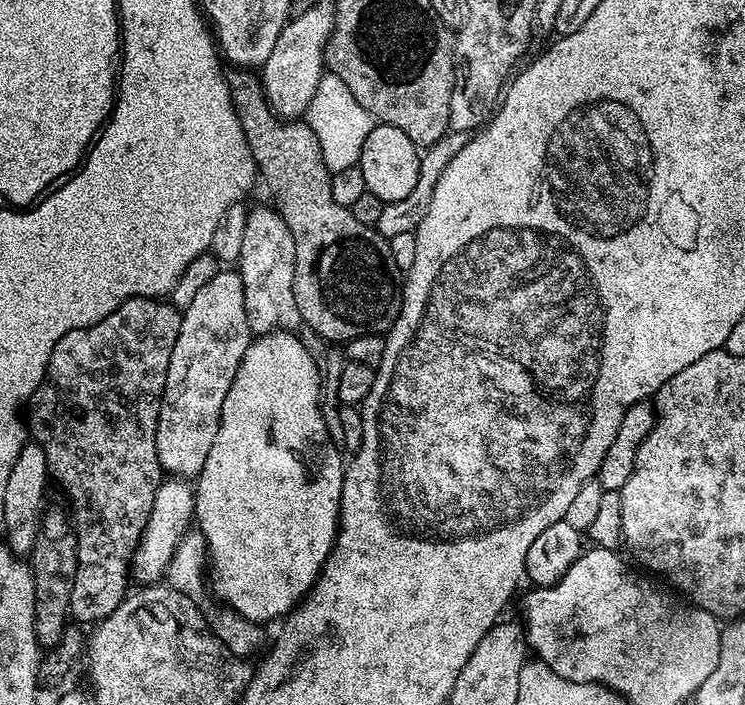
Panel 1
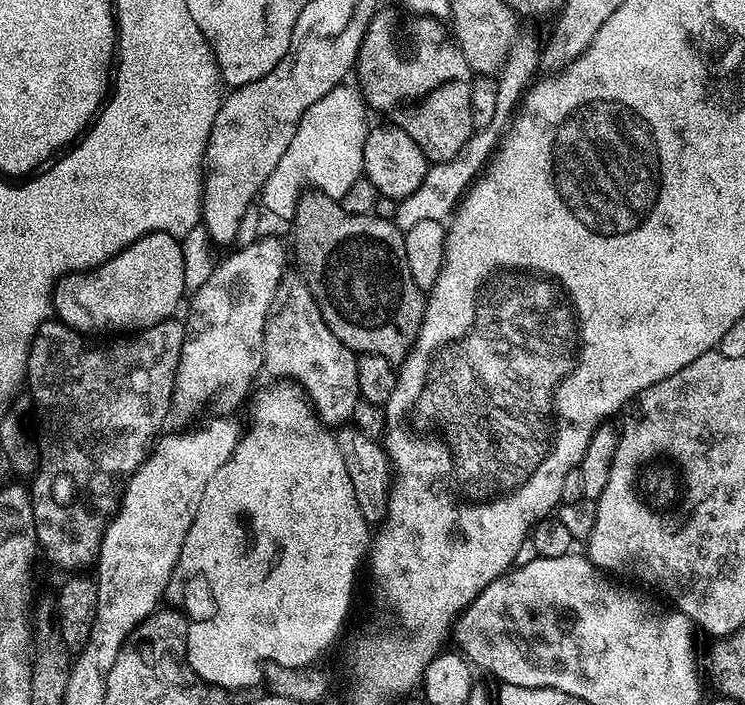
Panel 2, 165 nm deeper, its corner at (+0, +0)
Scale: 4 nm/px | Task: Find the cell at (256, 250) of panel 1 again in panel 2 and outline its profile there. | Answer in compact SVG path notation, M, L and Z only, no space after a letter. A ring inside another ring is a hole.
M296 270L285 271L276 287L264 327L263 371L269 372L272 378L299 384L325 424L344 426L351 421L355 407L362 400L356 358L357 353L334 338L334 330L326 326L304 277Z

